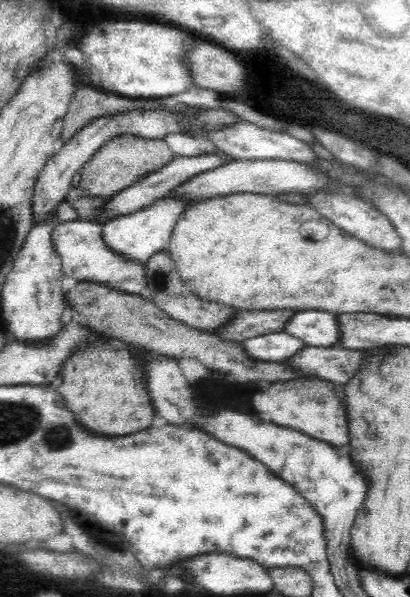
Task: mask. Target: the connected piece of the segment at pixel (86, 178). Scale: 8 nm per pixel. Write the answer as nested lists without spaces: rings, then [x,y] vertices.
[[[113,136],[80,169],[81,179],[78,186],[93,198],[109,198],[115,192],[121,192],[124,188],[139,182],[148,174],[153,174],[153,172],[171,165],[176,157],[162,139]]]

